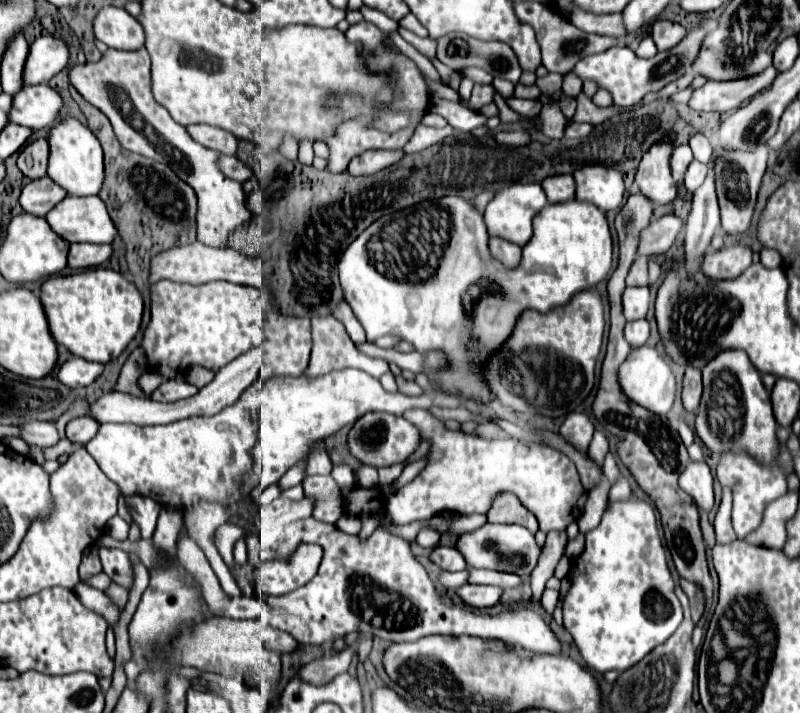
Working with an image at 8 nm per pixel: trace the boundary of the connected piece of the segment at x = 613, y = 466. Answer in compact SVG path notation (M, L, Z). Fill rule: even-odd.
M609 452L603 462L602 470L610 484L614 484L619 477L617 463L612 452Z

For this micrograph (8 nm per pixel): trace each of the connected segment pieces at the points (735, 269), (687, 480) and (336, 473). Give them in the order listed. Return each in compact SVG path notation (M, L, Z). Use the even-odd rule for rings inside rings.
M730 246L708 252L702 262L702 272L714 280L734 280L752 264L752 250L748 246Z
M704 460L690 462L679 474L678 484L684 492L688 492L698 508L710 510L714 506L714 490L712 490L712 474Z
M340 462L340 464L336 464L332 468L332 478L338 482L340 490L346 490L346 488L350 488L350 486L356 484L356 476L354 476L352 468L346 462Z

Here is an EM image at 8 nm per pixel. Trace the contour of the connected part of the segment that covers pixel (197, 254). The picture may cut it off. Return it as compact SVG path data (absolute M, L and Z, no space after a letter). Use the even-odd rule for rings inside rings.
M194 242L190 246L180 246L166 250L158 256L152 258L150 266L150 282L158 280L174 280L174 282L188 282L188 284L204 284L212 280L228 280L234 284L244 284L244 286L254 286L254 288L264 288L264 260L262 256L246 256L236 250L220 250L220 248L208 248L200 242Z

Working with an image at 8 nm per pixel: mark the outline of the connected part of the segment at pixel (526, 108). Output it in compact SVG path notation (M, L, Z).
M510 97L506 100L508 106L523 116L535 116L540 113L542 104L539 100L527 100Z

